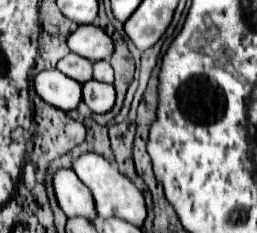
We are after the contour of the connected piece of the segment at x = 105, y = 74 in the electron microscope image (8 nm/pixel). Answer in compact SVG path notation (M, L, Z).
M94 62L94 80L98 82L112 82L114 80L114 70L110 66L110 62Z

